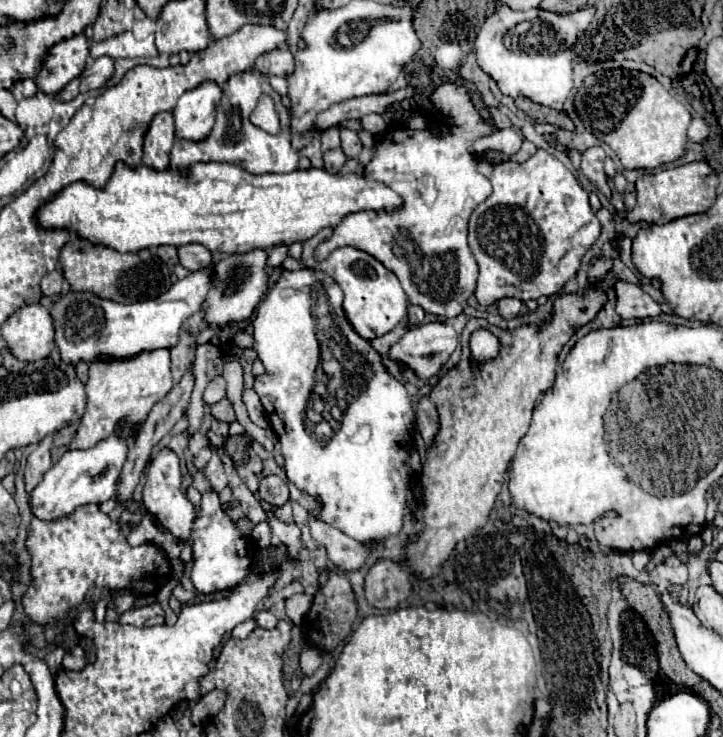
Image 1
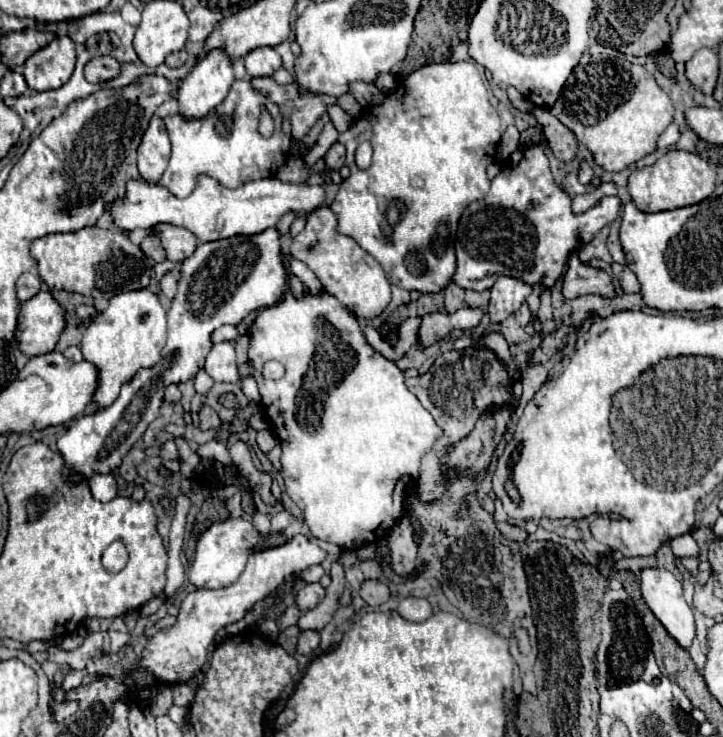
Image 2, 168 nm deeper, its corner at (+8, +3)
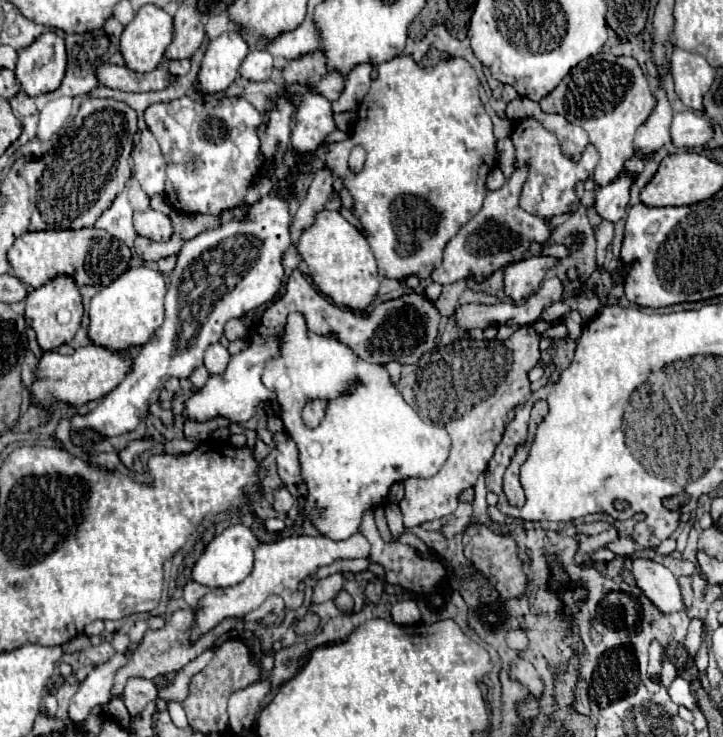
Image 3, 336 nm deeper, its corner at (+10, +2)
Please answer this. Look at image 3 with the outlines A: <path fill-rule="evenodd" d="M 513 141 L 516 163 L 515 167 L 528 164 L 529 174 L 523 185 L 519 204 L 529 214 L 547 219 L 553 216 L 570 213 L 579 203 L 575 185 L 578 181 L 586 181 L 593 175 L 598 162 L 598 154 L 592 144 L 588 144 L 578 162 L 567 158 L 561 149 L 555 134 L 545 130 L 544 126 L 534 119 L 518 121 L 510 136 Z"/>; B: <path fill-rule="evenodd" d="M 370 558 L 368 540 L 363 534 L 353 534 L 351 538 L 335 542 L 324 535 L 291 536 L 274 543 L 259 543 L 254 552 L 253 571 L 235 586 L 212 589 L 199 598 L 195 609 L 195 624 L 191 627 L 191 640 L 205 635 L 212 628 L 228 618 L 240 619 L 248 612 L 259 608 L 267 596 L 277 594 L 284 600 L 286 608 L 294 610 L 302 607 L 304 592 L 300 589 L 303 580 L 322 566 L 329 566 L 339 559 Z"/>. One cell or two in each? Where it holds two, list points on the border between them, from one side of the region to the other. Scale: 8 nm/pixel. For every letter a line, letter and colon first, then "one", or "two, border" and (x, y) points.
A: one
B: one

